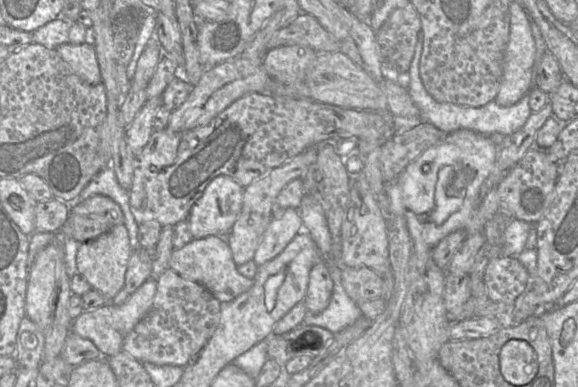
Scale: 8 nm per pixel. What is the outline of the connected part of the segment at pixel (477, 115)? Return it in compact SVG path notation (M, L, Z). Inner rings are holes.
M420 30L418 32L415 53L411 61L407 76L408 92L414 104L419 110L420 121L430 123L444 133L451 133L459 129L467 129L483 135L501 133L505 136L509 136L515 133L525 124L532 113L529 106L530 93L532 90L527 92L518 102L507 107L498 105L494 100L480 107L461 106L454 103L436 101L426 91L419 73L423 41L423 31Z

